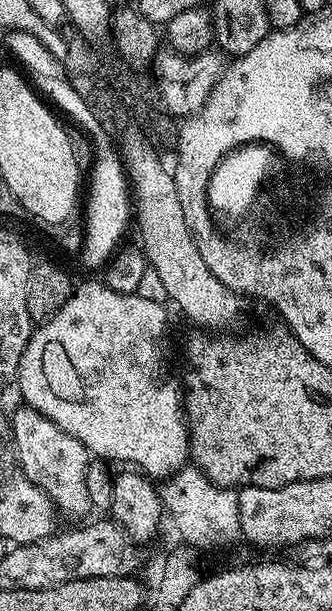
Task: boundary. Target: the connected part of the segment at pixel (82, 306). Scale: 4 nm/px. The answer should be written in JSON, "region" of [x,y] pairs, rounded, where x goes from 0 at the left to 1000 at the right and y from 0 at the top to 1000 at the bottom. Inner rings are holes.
{"region":[[[307,460],[253,463],[244,470],[238,465],[220,475],[217,484],[199,493],[199,499],[187,499],[187,506],[175,506],[157,516],[148,516],[130,529],[99,540],[90,558],[66,578],[66,591],[54,609],[60,646],[72,651],[63,655],[81,664],[114,669],[114,676],[151,682],[151,689],[163,689],[163,696],[175,696],[175,702],[211,709],[211,715],[223,715],[259,733],[268,746],[301,755],[352,751],[355,756],[373,758],[361,761],[395,761],[470,787],[506,784],[530,771],[557,764],[572,751],[566,743],[566,696],[548,664],[548,633],[533,615],[527,620],[506,609],[503,597],[494,596],[494,547],[506,542],[506,516],[494,511],[494,506],[500,506],[494,496],[440,493],[440,486],[425,483],[358,483],[343,480],[343,473],[331,473]]]}

